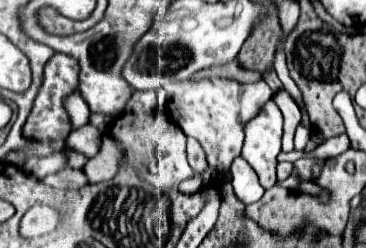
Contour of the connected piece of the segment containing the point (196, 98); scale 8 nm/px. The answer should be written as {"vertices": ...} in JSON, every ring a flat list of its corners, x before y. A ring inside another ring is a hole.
{"vertices":[[229,78,185,80,175,84,167,110,171,122,175,122,185,136,195,138,203,146,209,166,217,172,225,172,229,170,233,158,241,154,243,124,255,118,271,96,273,90,263,80,253,84,241,84]]}

